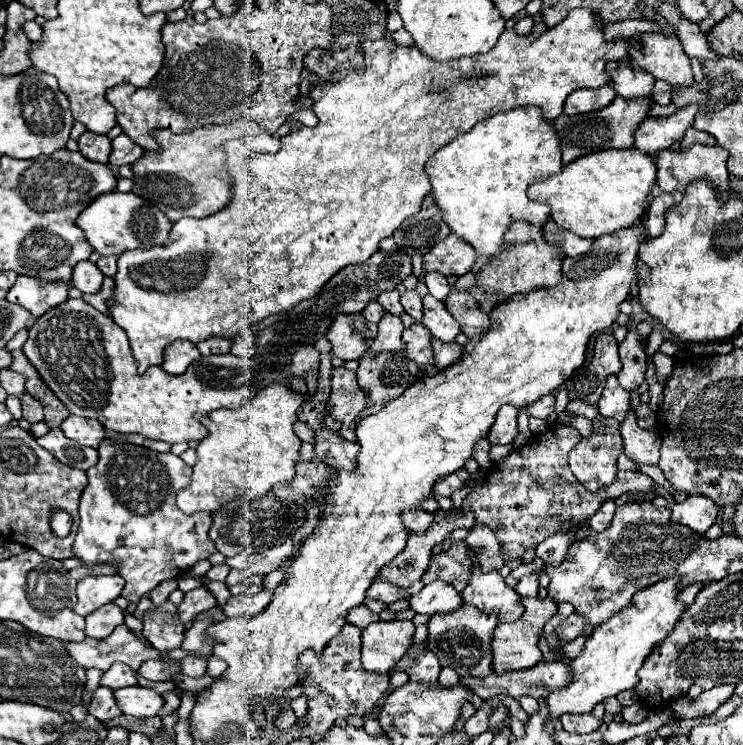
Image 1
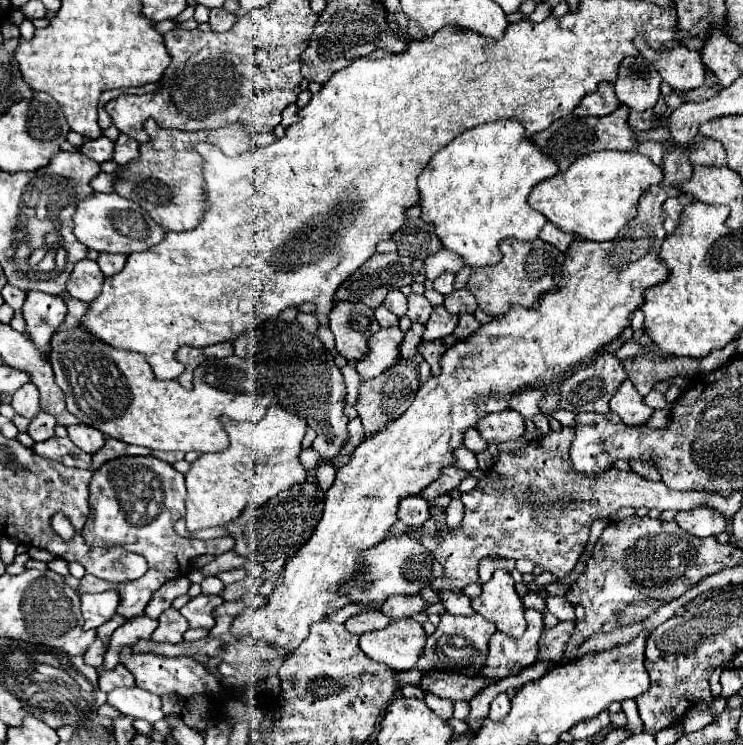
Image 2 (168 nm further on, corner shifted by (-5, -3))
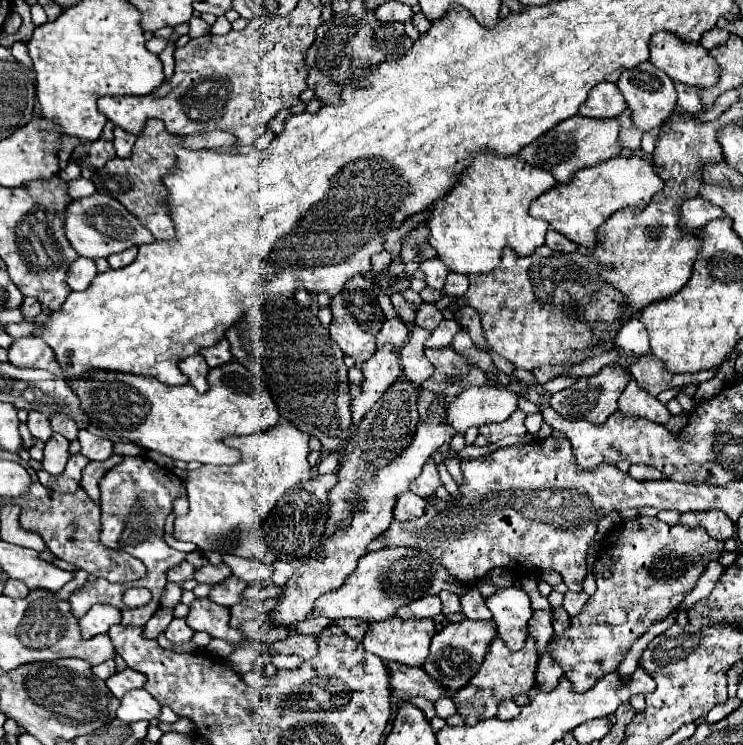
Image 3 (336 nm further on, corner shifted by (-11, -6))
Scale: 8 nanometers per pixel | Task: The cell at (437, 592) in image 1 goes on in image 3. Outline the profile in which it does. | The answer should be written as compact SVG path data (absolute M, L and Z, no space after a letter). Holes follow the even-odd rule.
M474 587L460 597L460 605L462 605L462 615L468 619L492 619L492 613L488 611L484 597Z

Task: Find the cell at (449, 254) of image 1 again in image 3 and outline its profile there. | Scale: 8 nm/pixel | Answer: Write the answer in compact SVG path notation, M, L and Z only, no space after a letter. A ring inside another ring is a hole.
M438 257L436 259L428 259L424 263L420 263L420 269L424 271L426 275L426 285L432 287L432 289L442 289L444 287L444 281L446 281L446 275L450 273L444 265L444 261L440 261Z

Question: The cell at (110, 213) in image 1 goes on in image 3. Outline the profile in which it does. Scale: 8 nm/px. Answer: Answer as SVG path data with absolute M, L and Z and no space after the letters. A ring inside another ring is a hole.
M94 193L90 197L82 197L70 203L66 209L66 221L64 221L66 237L72 243L72 247L82 255L82 257L108 257L112 253L122 253L130 247L140 247L144 243L152 243L154 237L140 225L138 217L132 217L124 205L118 205L114 197L108 197L104 193Z

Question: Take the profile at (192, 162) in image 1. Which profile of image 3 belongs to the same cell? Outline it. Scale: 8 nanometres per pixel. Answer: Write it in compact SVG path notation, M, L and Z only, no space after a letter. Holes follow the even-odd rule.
M148 119L146 129L142 129L142 133L136 139L136 147L132 151L132 157L128 157L128 159L116 157L116 159L108 161L102 169L96 171L92 181L96 183L100 193L106 193L106 195L118 199L128 211L132 211L142 221L142 225L152 231L152 235L156 239L172 239L172 237L176 237L176 233L174 233L172 217L170 217L168 205L166 205L168 191L164 187L164 177L170 171L174 171L174 167L176 167L174 151L180 147L184 147L184 149L202 149L202 147L224 149L222 143L226 143L226 151L230 151L230 153L234 153L238 149L238 141L232 133L208 131L208 133L194 133L194 135L180 137L180 135L168 133L160 119Z

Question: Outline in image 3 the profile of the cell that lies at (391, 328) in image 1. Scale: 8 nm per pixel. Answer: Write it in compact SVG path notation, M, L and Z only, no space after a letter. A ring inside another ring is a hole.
M388 345L378 347L376 353L362 365L364 385L362 393L352 401L352 423L358 425L368 409L380 399L380 395L402 375L398 351L388 349Z

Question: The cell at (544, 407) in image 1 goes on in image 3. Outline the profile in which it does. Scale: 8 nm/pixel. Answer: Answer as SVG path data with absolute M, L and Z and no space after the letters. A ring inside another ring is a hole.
M468 387L448 405L446 421L464 433L468 427L508 419L518 409L518 395L496 387Z

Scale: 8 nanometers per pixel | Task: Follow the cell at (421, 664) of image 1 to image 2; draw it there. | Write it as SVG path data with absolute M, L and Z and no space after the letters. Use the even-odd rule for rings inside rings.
M426 694L426 700L424 700L424 702L428 704L428 708L430 708L434 714L438 714L438 718L442 718L442 720L450 720L450 718L452 718L454 704L452 704L450 700L438 698L438 696L434 696L434 694Z

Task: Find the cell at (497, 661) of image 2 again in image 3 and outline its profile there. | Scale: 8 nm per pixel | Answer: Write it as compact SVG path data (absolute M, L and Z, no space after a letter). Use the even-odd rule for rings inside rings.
M496 637L492 641L488 657L484 659L478 673L472 677L472 681L466 687L456 691L456 695L452 697L458 713L464 717L464 721L468 725L476 725L480 719L494 717L500 701L514 699L518 693L530 693L530 689L534 689L536 663L538 663L538 651L536 651L536 639L534 637L528 637L526 645L514 653L504 645L504 641L500 641L500 637Z

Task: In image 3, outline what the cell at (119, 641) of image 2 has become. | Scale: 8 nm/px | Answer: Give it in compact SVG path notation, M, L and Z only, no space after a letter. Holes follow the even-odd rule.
M160 607L160 609L152 615L152 619L144 625L144 637L146 637L146 639L158 639L158 635L168 627L170 619L172 619L172 609Z

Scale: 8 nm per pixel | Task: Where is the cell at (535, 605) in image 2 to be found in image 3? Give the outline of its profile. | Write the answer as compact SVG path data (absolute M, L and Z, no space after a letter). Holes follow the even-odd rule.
M534 611L532 619L528 621L528 631L536 639L538 655L544 655L546 645L550 643L554 629L552 629L552 613L550 611Z

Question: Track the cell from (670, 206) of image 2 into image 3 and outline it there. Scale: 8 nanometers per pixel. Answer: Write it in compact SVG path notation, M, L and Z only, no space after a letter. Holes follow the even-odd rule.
M694 197L694 199L688 199L682 203L682 231L696 231L696 229L702 229L708 221L712 219L718 219L718 217L726 217L726 213L708 203L706 199L702 197Z

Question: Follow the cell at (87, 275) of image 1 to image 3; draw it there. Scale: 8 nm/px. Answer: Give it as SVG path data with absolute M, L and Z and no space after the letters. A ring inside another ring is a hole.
M78 257L68 269L68 285L72 291L84 291L90 287L96 275L98 275L98 269L94 261L86 257Z

